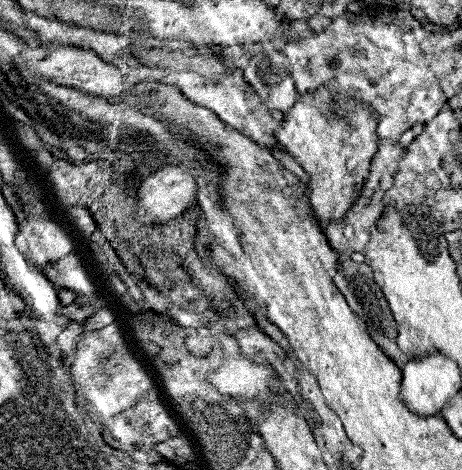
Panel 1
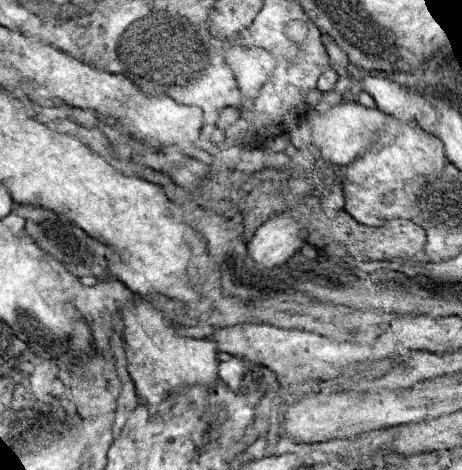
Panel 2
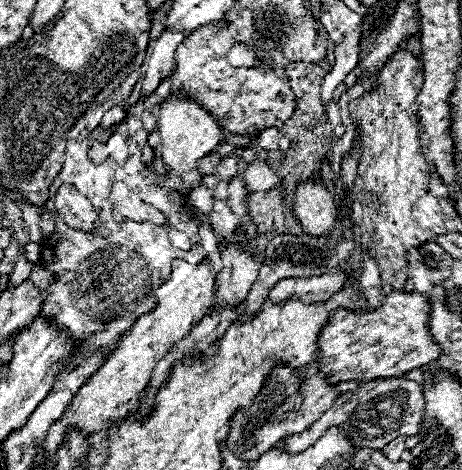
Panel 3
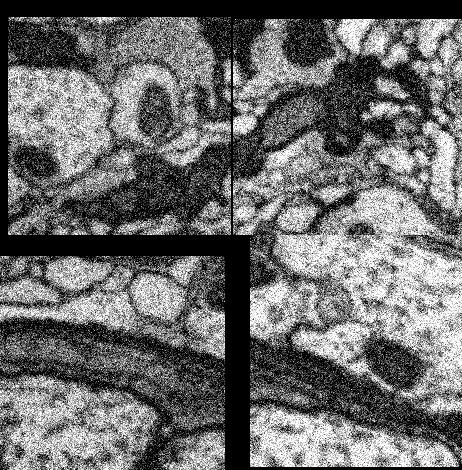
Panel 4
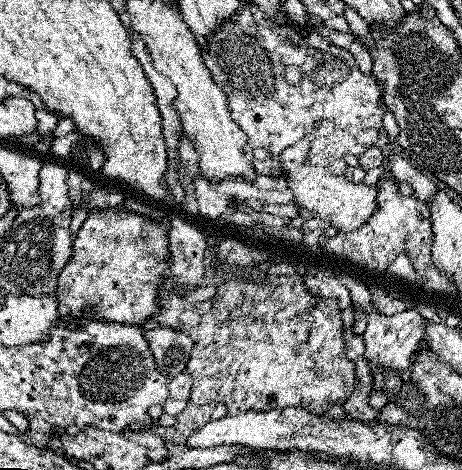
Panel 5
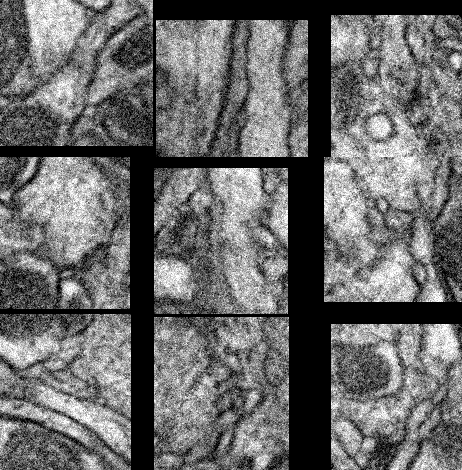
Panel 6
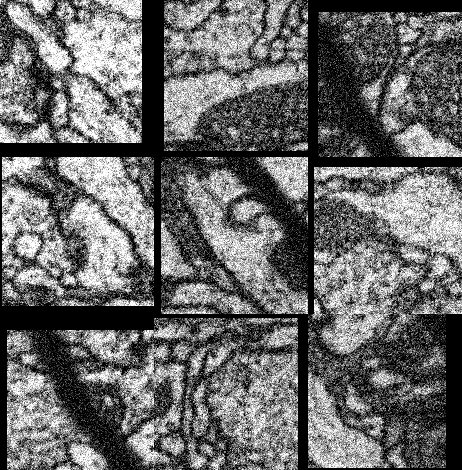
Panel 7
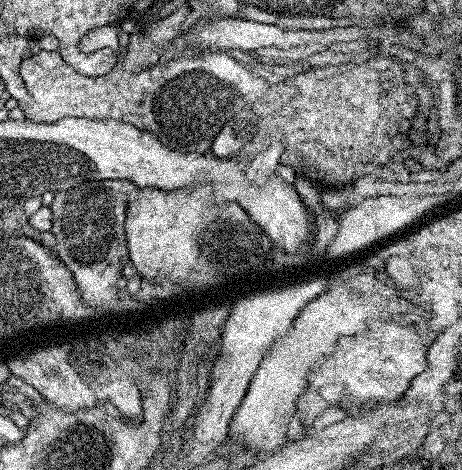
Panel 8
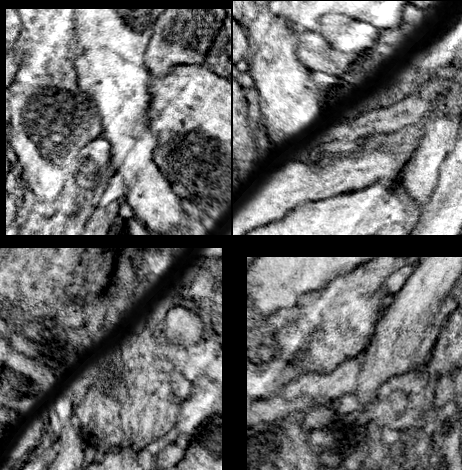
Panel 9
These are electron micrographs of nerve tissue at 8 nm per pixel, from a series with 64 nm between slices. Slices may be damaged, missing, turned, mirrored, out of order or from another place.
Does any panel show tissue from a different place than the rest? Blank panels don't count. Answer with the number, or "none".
4

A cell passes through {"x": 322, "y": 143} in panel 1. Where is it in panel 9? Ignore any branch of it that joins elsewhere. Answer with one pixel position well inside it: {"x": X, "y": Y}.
{"x": 205, "y": 118}

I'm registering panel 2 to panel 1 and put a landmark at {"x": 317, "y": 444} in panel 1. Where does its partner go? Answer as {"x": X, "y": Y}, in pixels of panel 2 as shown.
{"x": 58, "y": 96}

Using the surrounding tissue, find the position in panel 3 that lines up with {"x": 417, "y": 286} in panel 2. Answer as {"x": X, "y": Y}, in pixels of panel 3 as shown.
{"x": 356, "y": 85}

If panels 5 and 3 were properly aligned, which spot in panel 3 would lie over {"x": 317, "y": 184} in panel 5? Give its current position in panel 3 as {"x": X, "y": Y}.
{"x": 174, "y": 184}

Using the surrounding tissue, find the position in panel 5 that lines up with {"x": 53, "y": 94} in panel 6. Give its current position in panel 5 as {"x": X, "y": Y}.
{"x": 43, "y": 194}

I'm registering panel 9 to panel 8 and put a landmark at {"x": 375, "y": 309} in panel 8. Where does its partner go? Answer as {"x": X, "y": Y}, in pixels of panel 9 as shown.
{"x": 257, "y": 319}

